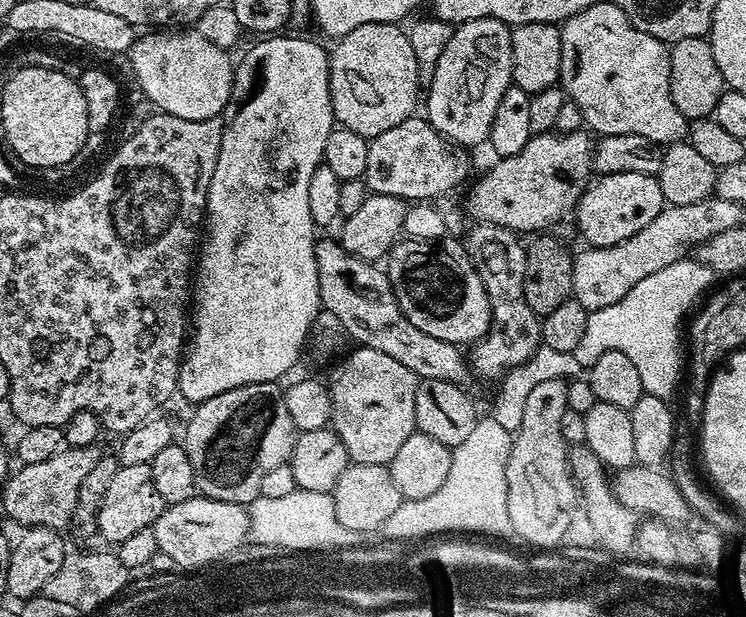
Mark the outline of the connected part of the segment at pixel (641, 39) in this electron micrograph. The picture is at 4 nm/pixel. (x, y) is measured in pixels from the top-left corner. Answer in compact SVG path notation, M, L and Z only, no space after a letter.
M594 2L590 6L586 6L586 10L578 10L578 14L574 14L569 20L563 21L563 23L559 25L559 29L560 37L562 38L562 66L560 67L559 87L563 88L564 95L570 103L574 106L578 106L578 110L582 110L584 123L593 133L599 134L600 136L642 134L642 138L650 138L650 142L661 146L679 144L687 137L690 122L679 112L678 106L674 106L674 98L670 98L669 45L665 44L663 40L659 40L650 34L646 34L642 30L638 30L638 26L634 26L634 22L630 22L630 18L626 18L626 14L623 10L610 2L604 2L604 4Z

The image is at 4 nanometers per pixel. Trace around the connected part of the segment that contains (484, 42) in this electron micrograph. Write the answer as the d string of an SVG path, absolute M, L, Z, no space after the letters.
M478 18L474 22L459 25L453 31L442 58L438 58L434 74L426 86L428 112L426 119L445 140L465 150L472 150L475 144L484 144L494 126L494 114L502 102L502 94L512 84L512 28L494 18Z

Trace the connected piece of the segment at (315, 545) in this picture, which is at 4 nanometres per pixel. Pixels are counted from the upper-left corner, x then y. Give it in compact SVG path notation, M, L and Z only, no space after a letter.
M296 488L294 494L285 494L282 498L260 495L247 505L247 509L251 539L256 539L260 544L269 544L272 548L282 548L278 550L287 550L289 553L323 552L329 548L347 548L354 540L354 533L338 522L338 514L334 514L334 498L330 492Z

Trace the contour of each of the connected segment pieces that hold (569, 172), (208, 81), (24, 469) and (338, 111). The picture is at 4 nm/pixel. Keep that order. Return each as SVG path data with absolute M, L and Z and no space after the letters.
M587 131L537 132L518 154L499 157L497 164L469 190L468 212L473 221L509 228L517 234L543 233L575 209L594 172L593 151L594 140Z
M148 30L133 44L131 75L136 75L142 96L161 113L205 120L220 116L232 98L234 60L197 30Z
M99 447L61 448L54 458L46 458L46 462L34 462L16 469L9 475L8 481L2 485L4 492L4 512L24 528L67 529L72 523L72 515L78 506L78 490L82 486L82 478L94 470L94 462L98 462L102 452Z
M363 23L357 29L339 37L335 41L336 45L331 45L330 55L328 57L328 93L332 103L332 119L339 127L346 130L354 130L354 134L362 134L369 138L382 134L385 130L391 130L392 127L398 126L398 122L406 122L417 111L416 99L422 96L422 77L420 75L420 63L418 58L414 58L414 50L410 47L410 38L407 31L401 25L390 23Z

